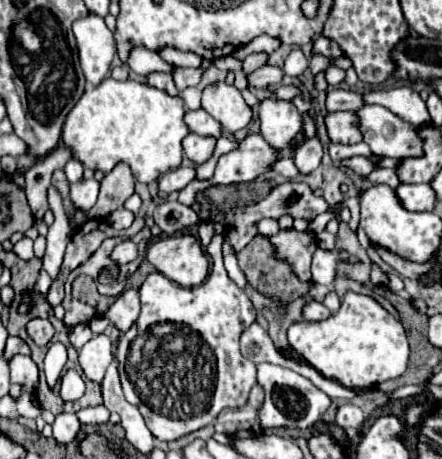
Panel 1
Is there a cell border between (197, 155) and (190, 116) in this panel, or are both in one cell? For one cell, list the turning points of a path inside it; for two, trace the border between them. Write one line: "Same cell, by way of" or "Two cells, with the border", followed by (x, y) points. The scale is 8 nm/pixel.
Two cells, with the border (190, 132), (198, 133), (199, 135), (204, 136), (213, 136), (217, 138)

